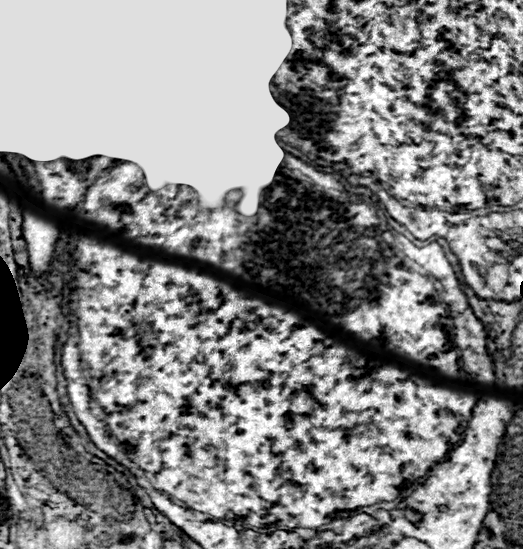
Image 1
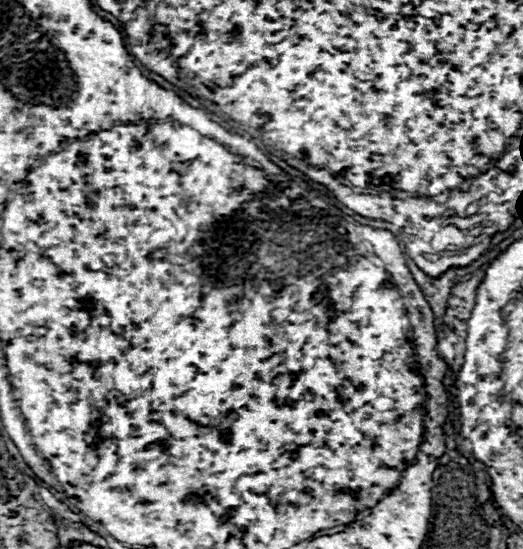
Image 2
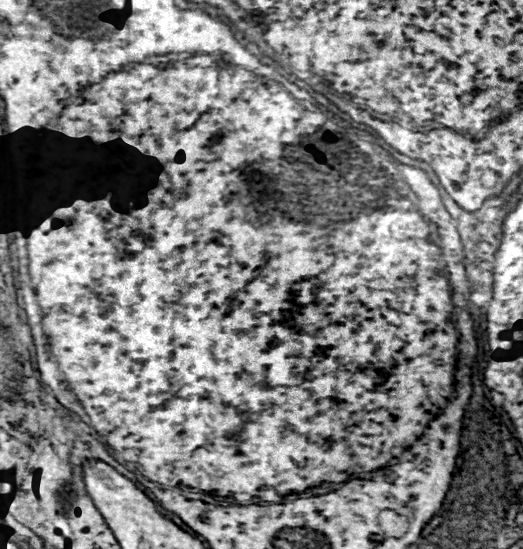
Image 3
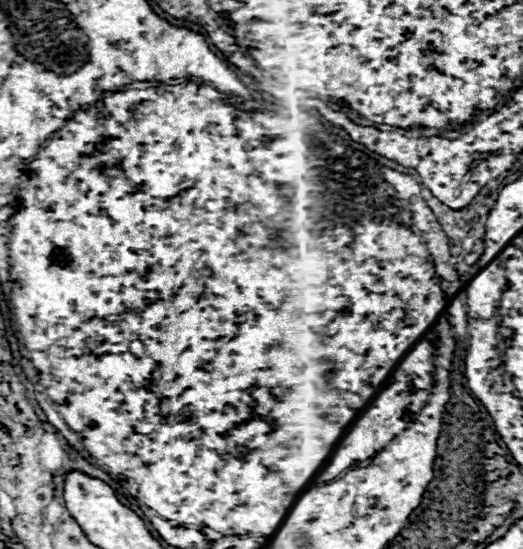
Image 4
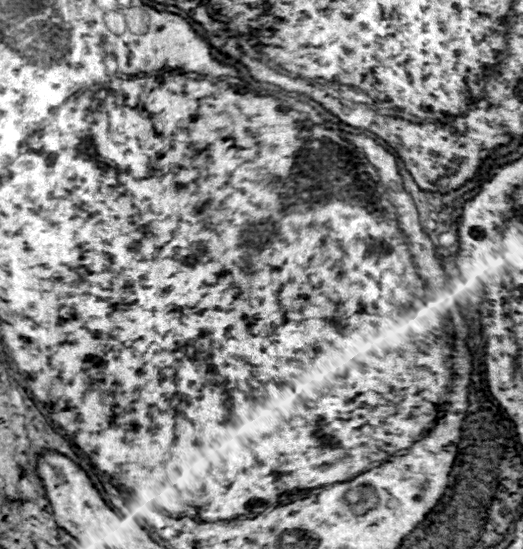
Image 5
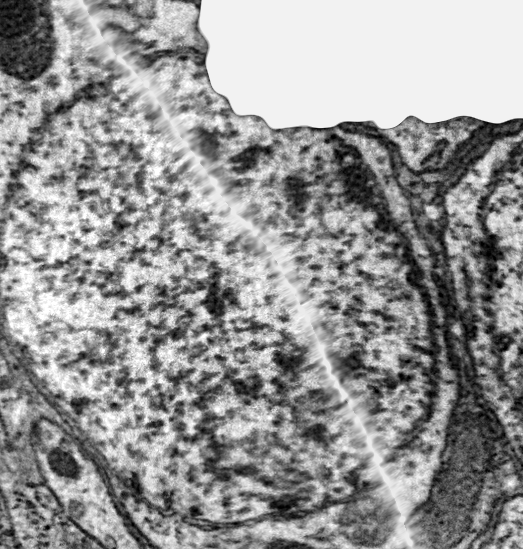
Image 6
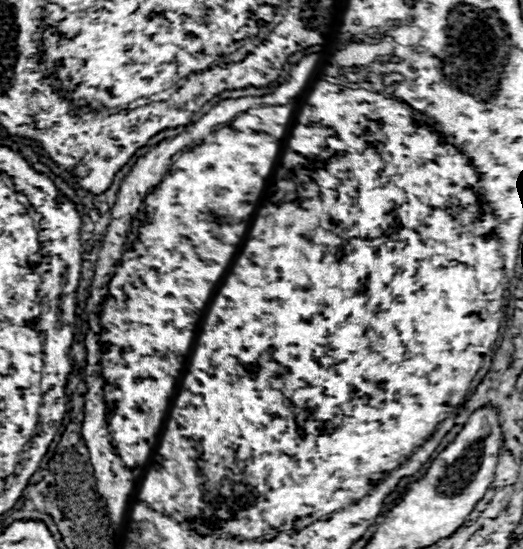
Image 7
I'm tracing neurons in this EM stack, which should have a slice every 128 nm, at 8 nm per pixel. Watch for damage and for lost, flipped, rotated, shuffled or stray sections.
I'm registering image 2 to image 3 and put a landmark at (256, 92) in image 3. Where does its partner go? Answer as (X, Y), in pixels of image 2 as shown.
(211, 149)

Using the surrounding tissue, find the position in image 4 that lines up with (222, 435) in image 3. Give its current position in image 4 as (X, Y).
(229, 469)

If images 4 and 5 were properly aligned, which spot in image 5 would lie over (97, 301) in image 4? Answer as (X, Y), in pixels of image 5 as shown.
(81, 297)

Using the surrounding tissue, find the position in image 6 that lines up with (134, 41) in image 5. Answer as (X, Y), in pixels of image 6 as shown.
(138, 30)

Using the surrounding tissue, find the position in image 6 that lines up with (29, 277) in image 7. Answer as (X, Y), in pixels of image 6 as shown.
(485, 252)

